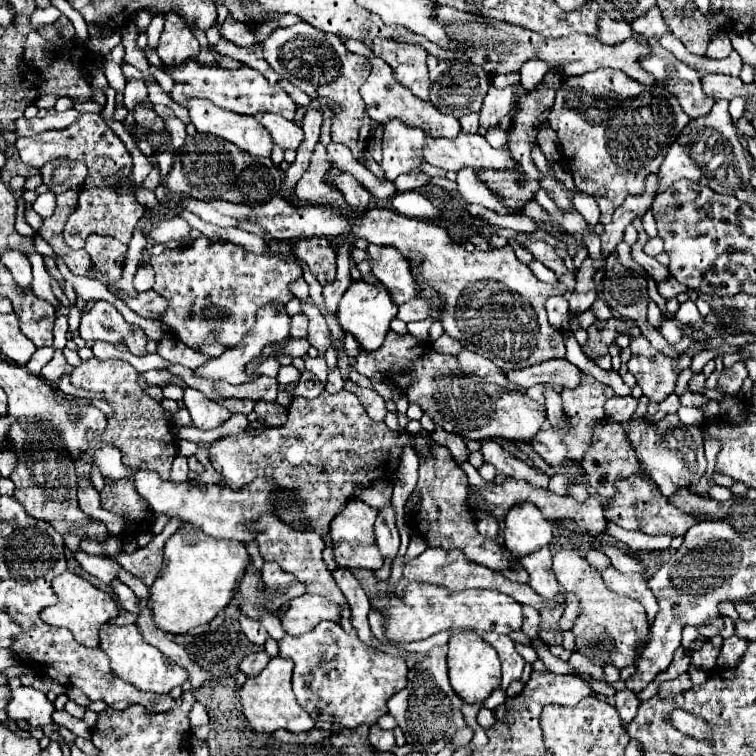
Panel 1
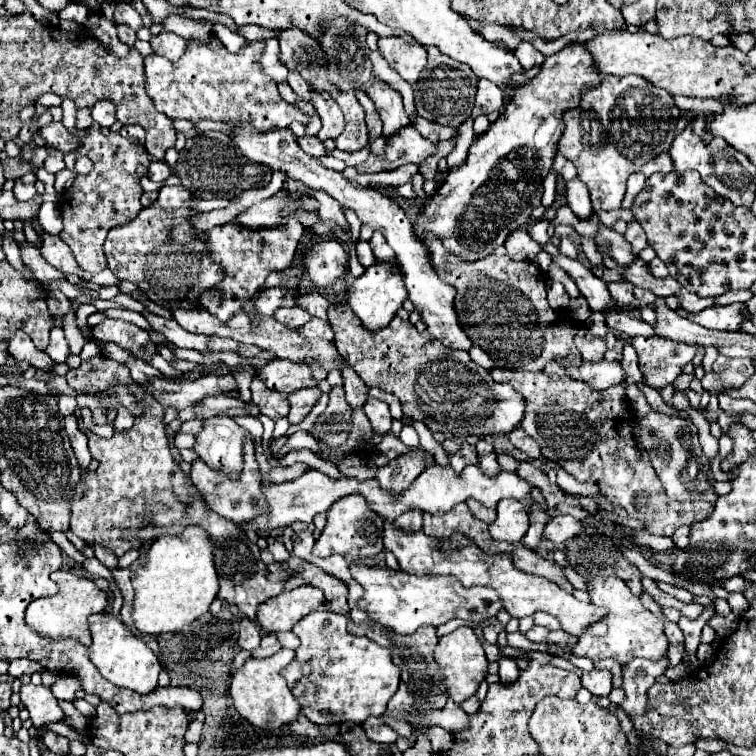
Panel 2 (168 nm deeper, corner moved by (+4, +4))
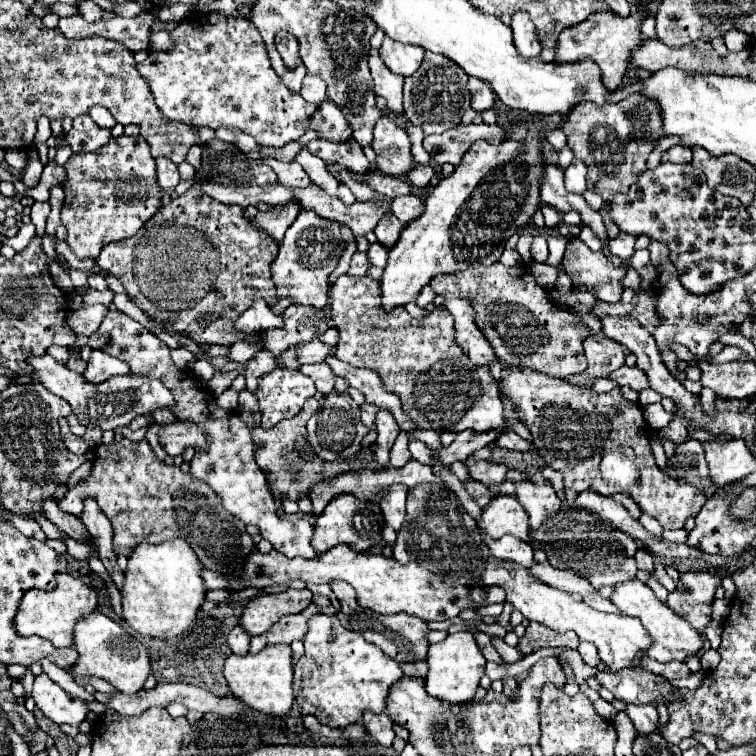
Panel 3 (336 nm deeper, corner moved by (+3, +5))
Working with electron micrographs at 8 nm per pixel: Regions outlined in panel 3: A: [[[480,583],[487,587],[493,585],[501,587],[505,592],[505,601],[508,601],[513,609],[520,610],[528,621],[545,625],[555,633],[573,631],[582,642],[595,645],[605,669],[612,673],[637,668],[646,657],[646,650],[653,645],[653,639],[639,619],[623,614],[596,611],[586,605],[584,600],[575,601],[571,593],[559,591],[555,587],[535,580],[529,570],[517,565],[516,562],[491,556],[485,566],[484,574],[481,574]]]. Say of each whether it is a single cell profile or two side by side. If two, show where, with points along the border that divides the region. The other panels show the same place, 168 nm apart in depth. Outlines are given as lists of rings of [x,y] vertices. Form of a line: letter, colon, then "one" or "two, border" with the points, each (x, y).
A: one

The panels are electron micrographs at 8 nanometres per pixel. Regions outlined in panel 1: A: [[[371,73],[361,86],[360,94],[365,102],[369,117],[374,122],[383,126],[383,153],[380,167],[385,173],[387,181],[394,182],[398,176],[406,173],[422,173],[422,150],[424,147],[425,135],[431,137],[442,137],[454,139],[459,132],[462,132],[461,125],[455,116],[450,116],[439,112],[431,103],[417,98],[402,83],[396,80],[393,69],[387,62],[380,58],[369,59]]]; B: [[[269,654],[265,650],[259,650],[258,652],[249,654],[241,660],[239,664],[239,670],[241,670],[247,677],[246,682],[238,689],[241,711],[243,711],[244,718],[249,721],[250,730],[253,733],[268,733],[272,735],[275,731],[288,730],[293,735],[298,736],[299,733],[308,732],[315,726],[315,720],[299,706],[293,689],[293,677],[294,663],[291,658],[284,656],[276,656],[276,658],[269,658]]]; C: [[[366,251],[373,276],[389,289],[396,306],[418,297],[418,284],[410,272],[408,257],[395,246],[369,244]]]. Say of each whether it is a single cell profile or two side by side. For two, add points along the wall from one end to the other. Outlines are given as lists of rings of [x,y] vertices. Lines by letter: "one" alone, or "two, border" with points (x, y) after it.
A: two, border (381, 124), (388, 119), (397, 117), (407, 124), (418, 126), (427, 133)
B: two, border (271, 658), (261, 671), (247, 678)
C: one

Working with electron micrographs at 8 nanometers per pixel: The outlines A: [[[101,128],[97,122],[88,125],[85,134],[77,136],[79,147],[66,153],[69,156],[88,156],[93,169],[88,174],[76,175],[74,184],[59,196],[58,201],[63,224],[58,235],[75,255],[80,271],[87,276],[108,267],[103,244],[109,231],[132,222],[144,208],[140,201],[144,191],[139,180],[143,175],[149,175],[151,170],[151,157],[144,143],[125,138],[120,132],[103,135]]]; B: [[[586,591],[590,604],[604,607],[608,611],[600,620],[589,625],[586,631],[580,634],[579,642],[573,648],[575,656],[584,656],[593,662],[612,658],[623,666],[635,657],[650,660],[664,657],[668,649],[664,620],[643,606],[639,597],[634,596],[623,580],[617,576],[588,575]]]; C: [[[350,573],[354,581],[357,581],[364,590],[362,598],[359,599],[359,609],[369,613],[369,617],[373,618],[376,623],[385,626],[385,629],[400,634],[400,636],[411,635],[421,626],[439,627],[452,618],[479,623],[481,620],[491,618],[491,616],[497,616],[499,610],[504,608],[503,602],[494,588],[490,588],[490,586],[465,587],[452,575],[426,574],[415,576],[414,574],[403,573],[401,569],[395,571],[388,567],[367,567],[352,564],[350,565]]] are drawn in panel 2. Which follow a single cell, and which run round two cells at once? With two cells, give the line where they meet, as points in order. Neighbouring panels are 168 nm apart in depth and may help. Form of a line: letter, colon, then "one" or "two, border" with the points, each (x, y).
A: one
B: one
C: one

